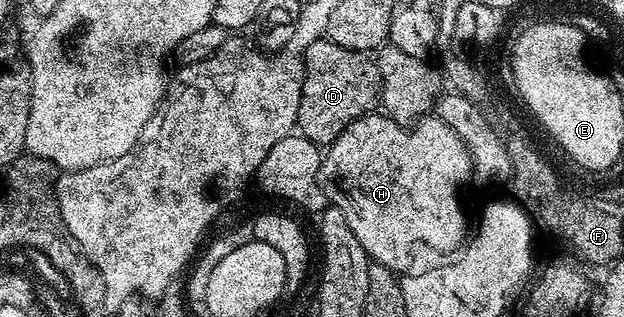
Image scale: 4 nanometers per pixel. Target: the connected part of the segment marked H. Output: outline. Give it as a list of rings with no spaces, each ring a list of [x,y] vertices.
[[[370,113],[351,121],[351,125],[347,125],[347,129],[343,129],[343,133],[339,133],[337,140],[328,144],[324,152],[320,181],[325,199],[346,217],[348,225],[351,225],[352,232],[363,245],[370,260],[387,265],[394,273],[404,272],[408,268],[405,266],[412,261],[413,250],[420,243],[433,251],[456,252],[466,242],[465,215],[461,212],[460,201],[457,200],[463,181],[471,175],[465,165],[461,169],[455,169],[453,165],[451,185],[411,185],[413,177],[425,177],[425,159],[429,159],[431,155],[433,161],[435,149],[439,149],[439,145],[427,147],[423,145],[423,141],[441,141],[447,128],[442,119],[436,117],[422,117],[408,127],[396,123],[384,113]]]

